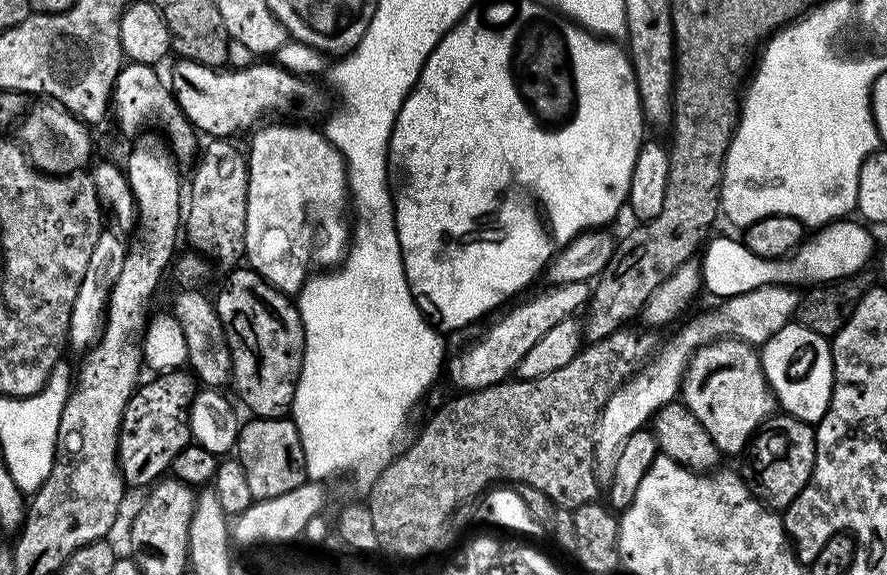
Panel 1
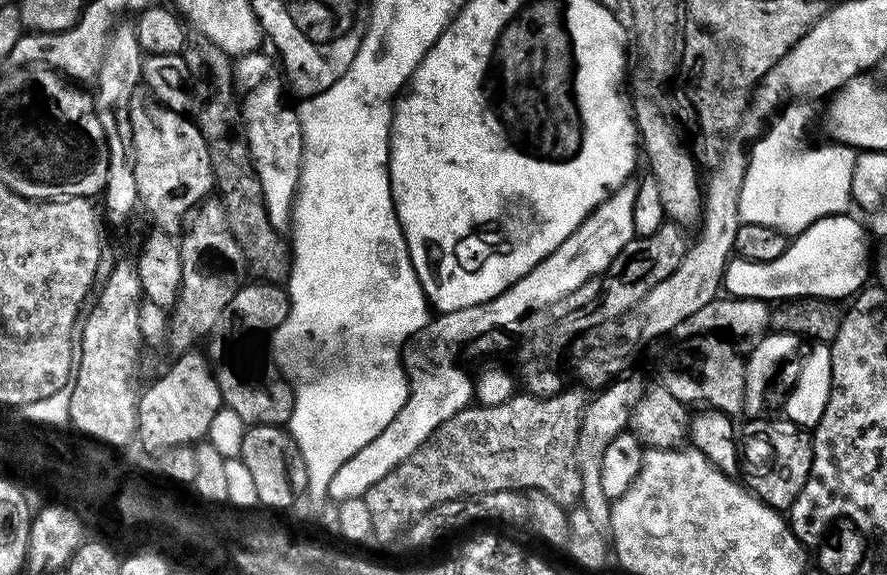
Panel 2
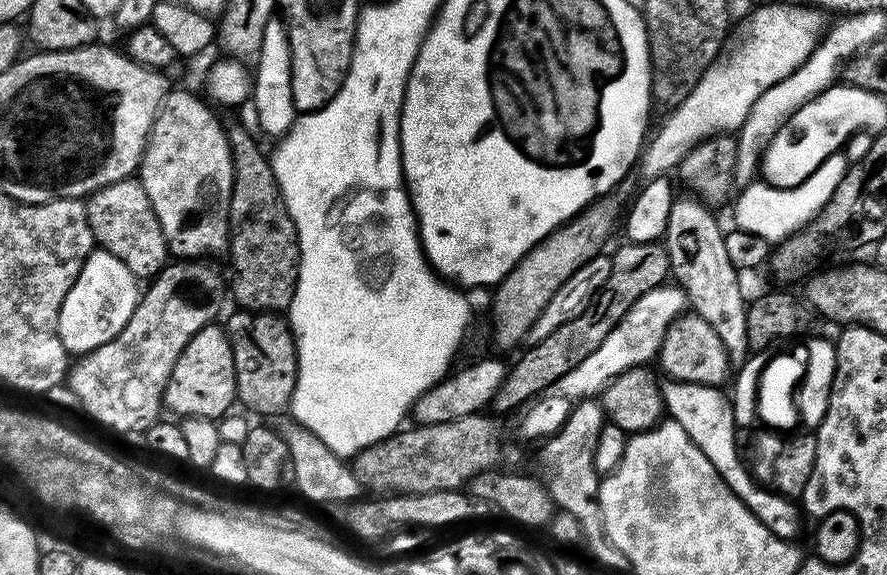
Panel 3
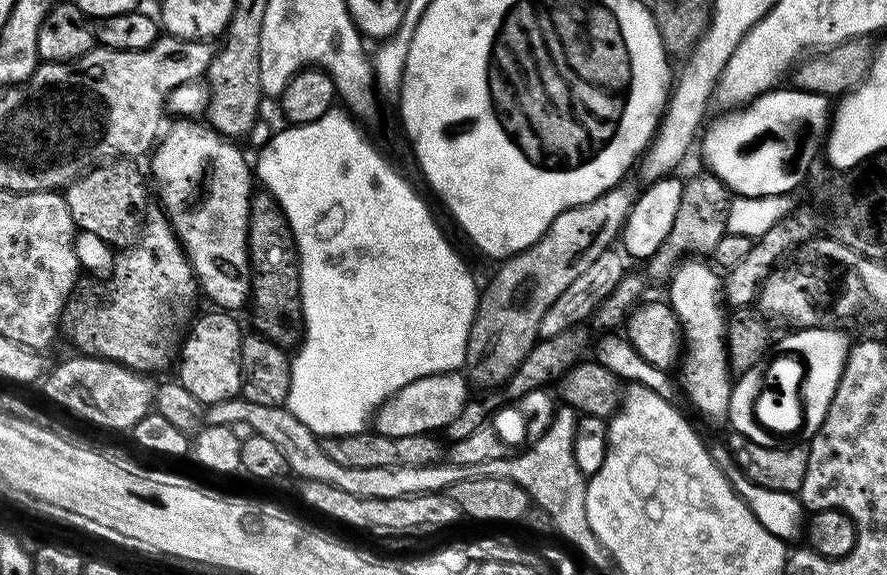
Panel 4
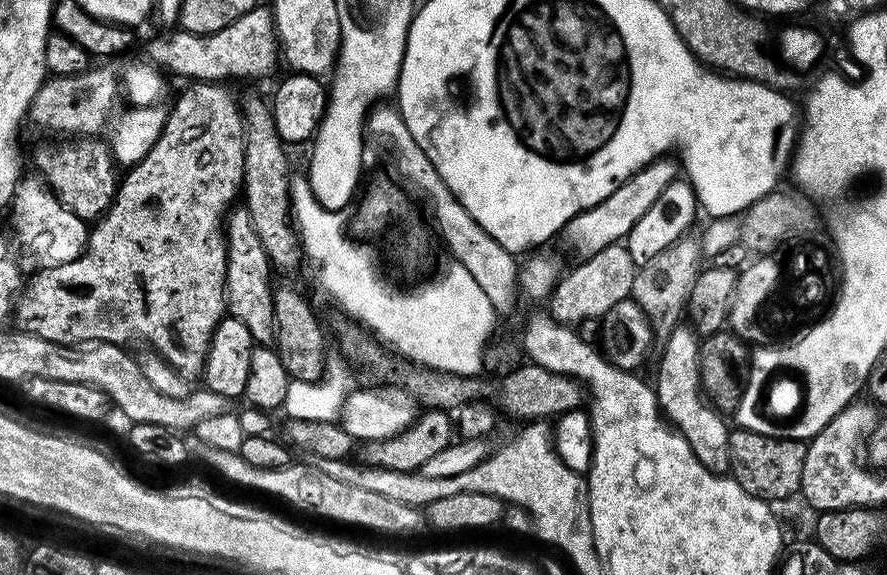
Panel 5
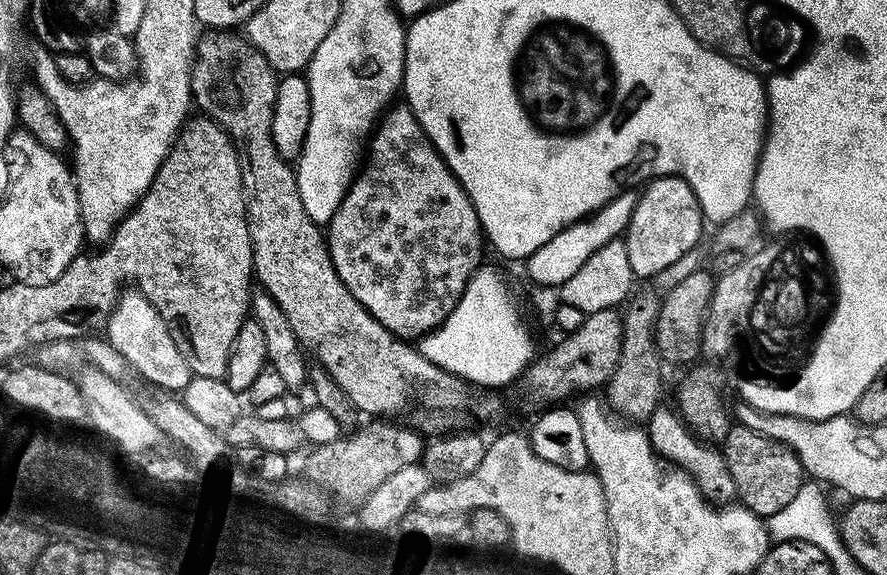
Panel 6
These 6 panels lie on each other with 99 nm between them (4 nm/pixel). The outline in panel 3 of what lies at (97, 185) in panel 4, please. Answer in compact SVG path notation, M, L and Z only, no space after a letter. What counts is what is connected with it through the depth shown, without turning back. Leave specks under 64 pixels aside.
M139 179L119 180L100 188L87 197L86 207L92 238L99 247L120 258L137 278L159 276L170 260L168 243L154 214L154 206Z

